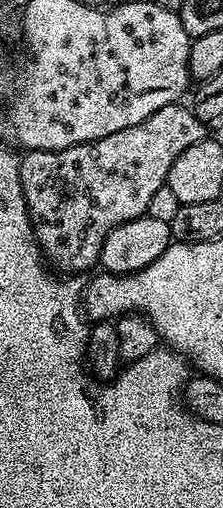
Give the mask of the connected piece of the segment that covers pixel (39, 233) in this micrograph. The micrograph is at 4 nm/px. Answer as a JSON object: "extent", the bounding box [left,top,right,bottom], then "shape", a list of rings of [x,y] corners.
{"extent":[20,102,205,272],"shape":[[[182,102],[165,105],[165,109],[157,109],[157,113],[145,117],[141,125],[121,129],[121,133],[109,133],[109,137],[101,137],[92,143],[78,143],[60,151],[29,151],[20,158],[21,189],[35,240],[39,243],[44,260],[56,272],[90,272],[90,267],[99,263],[99,254],[109,233],[117,229],[117,225],[125,225],[125,221],[146,215],[153,193],[166,184],[173,161],[177,161],[189,145],[197,145],[197,141],[205,137],[203,122],[190,106],[183,106]]]}

